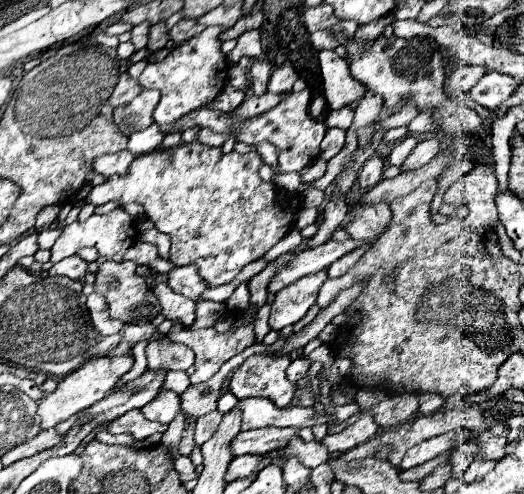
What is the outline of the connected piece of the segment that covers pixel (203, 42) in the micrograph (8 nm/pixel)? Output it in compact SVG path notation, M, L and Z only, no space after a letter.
M207 26L201 34L193 36L191 40L185 40L183 44L175 46L167 58L161 62L151 62L139 76L139 84L143 88L153 88L161 92L161 102L153 112L153 118L159 126L175 124L181 116L207 106L213 102L213 98L225 88L227 78L227 58L221 52L221 34L225 28L221 26Z

